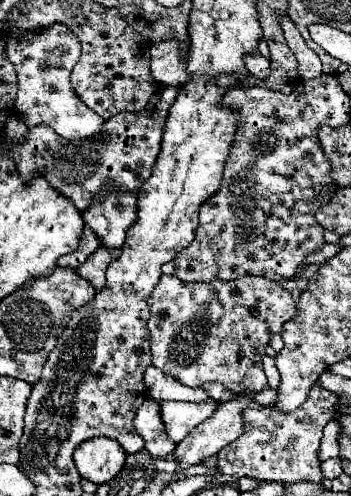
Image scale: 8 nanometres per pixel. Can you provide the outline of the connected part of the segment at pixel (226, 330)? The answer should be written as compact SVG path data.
M311 265L303 277L275 283L253 275L239 277L237 281L185 283L163 275L147 301L151 307L147 327L151 333L153 365L191 387L217 381L233 393L265 391L269 387L261 365L265 347L271 335L281 333L285 321L297 313L297 297L317 269L317 265Z

